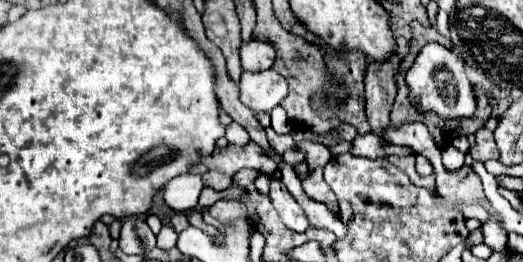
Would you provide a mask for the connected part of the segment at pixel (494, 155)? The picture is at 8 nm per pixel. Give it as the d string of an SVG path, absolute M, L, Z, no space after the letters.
M482 128L475 134L476 142L470 150L472 158L478 158L482 162L494 159L498 160L499 150L494 140L494 133L488 132L488 129Z

